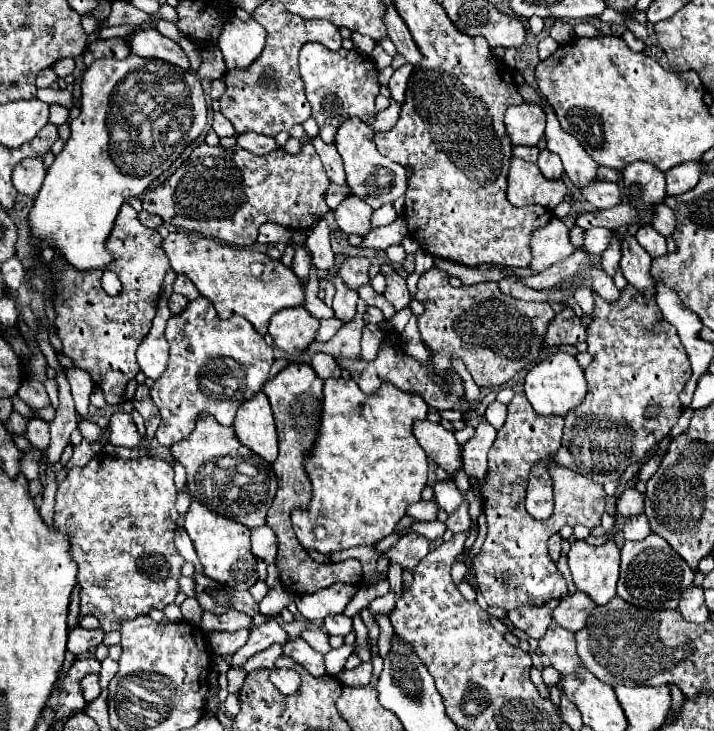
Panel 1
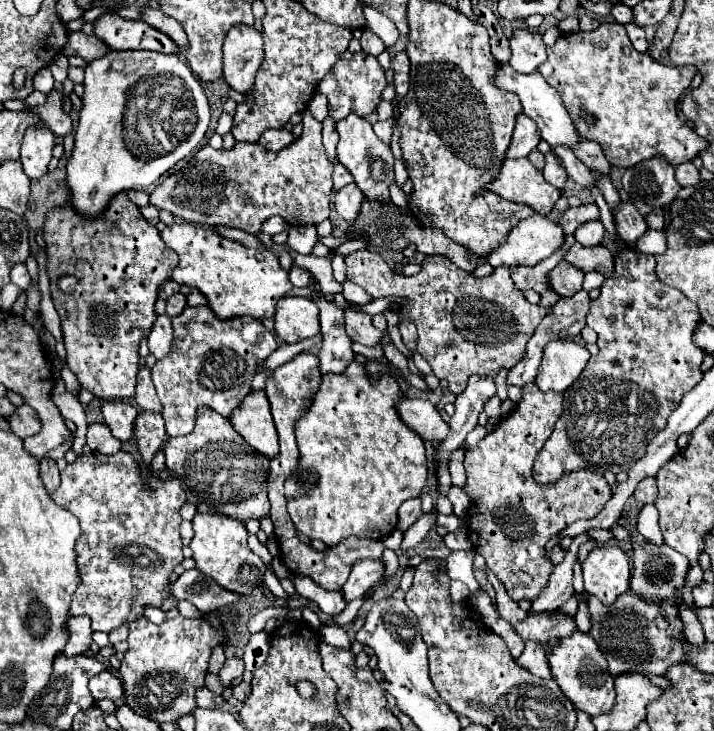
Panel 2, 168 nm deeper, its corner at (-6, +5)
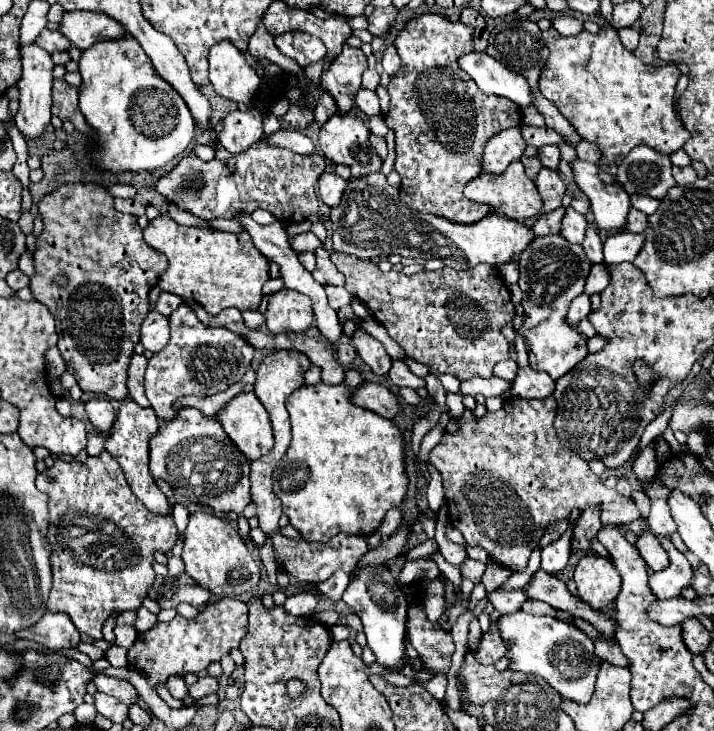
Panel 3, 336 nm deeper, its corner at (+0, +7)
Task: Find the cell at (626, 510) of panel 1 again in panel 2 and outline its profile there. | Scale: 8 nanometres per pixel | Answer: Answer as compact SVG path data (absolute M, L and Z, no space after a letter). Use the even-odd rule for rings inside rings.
M653 477L643 479L643 481L637 485L637 489L635 489L633 497L635 497L635 501L637 501L639 505L653 503L653 501L655 501L655 497L657 497L657 485L655 485L655 479L653 479Z

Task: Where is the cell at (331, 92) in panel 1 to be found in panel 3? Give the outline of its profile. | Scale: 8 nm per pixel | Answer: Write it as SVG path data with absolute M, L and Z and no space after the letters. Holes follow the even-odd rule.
M345 43L341 55L337 55L329 71L323 73L321 85L335 97L339 111L347 113L353 107L353 97L361 89L361 75L365 69L367 57L363 55L363 51Z

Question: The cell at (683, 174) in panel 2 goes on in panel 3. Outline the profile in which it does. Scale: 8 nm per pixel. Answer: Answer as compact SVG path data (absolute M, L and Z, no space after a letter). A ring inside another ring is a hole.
M691 165L689 167L673 167L673 177L675 177L677 185L687 185L687 183L697 181L697 173Z

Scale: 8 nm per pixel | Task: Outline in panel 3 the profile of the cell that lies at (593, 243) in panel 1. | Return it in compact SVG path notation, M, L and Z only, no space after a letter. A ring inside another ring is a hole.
M567 207L561 219L561 235L569 239L569 243L581 243L585 237L585 229L587 229L585 215L577 213L573 207Z

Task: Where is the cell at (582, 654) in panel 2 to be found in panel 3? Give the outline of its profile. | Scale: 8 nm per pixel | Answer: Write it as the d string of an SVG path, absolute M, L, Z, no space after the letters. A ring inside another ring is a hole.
M523 611L501 615L497 625L507 647L505 657L509 659L509 671L543 677L563 699L577 703L591 699L601 661L593 651L593 641L581 629L547 615L527 615Z

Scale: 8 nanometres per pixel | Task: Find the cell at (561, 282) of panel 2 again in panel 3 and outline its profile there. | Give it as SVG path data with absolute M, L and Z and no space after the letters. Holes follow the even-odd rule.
M561 235L535 237L533 243L519 255L519 287L523 291L521 305L527 319L519 327L519 335L525 337L529 365L535 371L545 371L553 379L569 373L579 361L587 357L587 339L567 323L565 315L569 303L583 293L585 279L589 275L591 263L581 245L573 245Z

